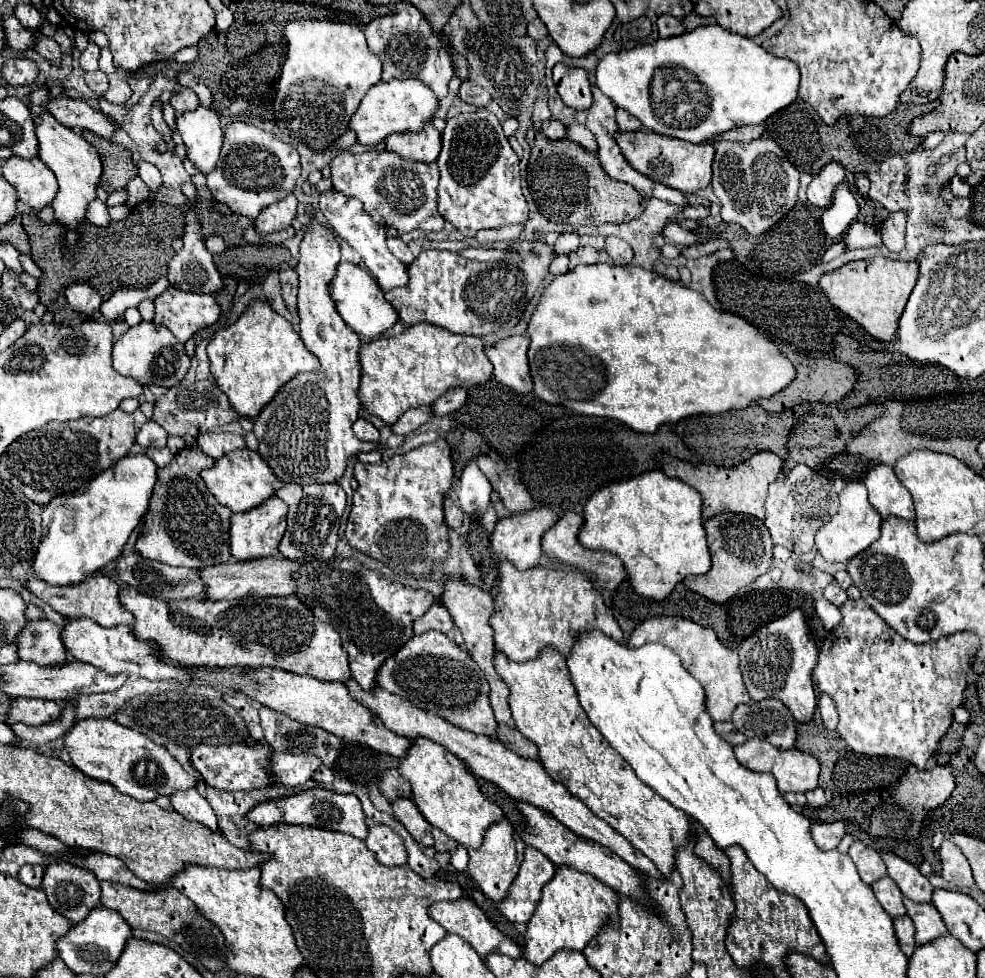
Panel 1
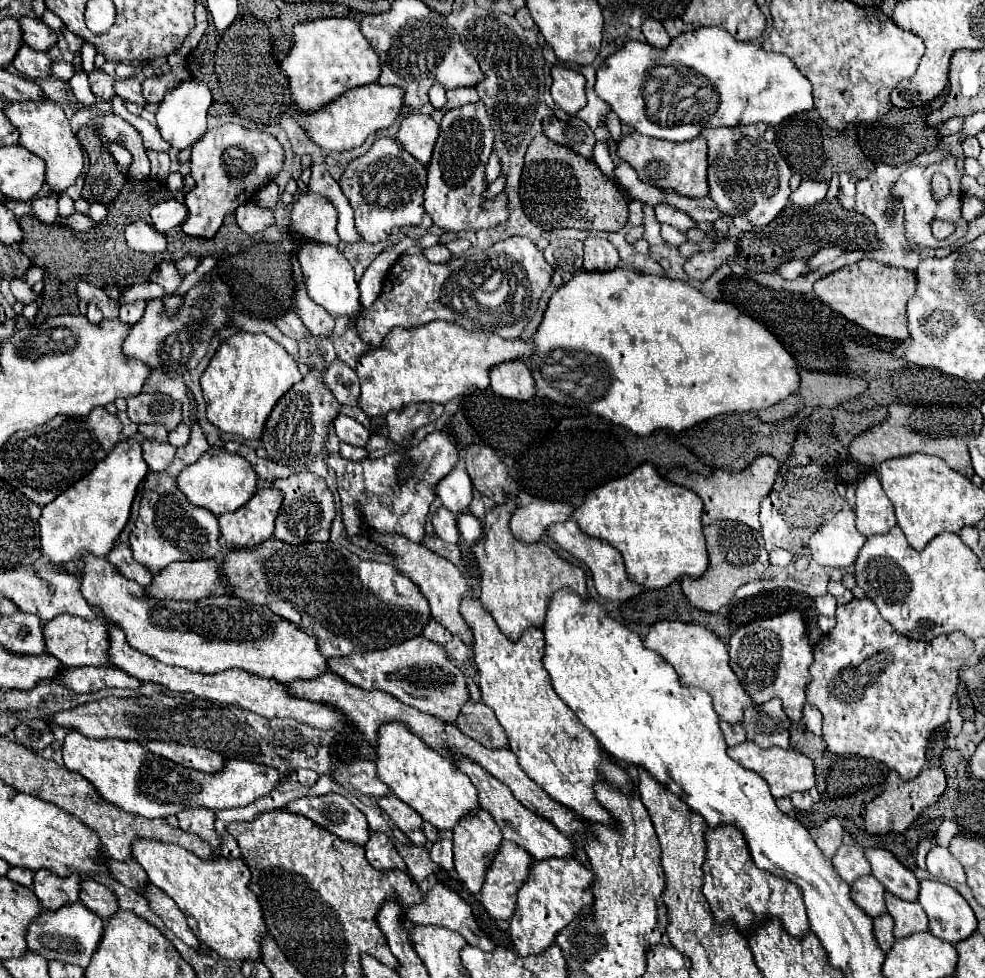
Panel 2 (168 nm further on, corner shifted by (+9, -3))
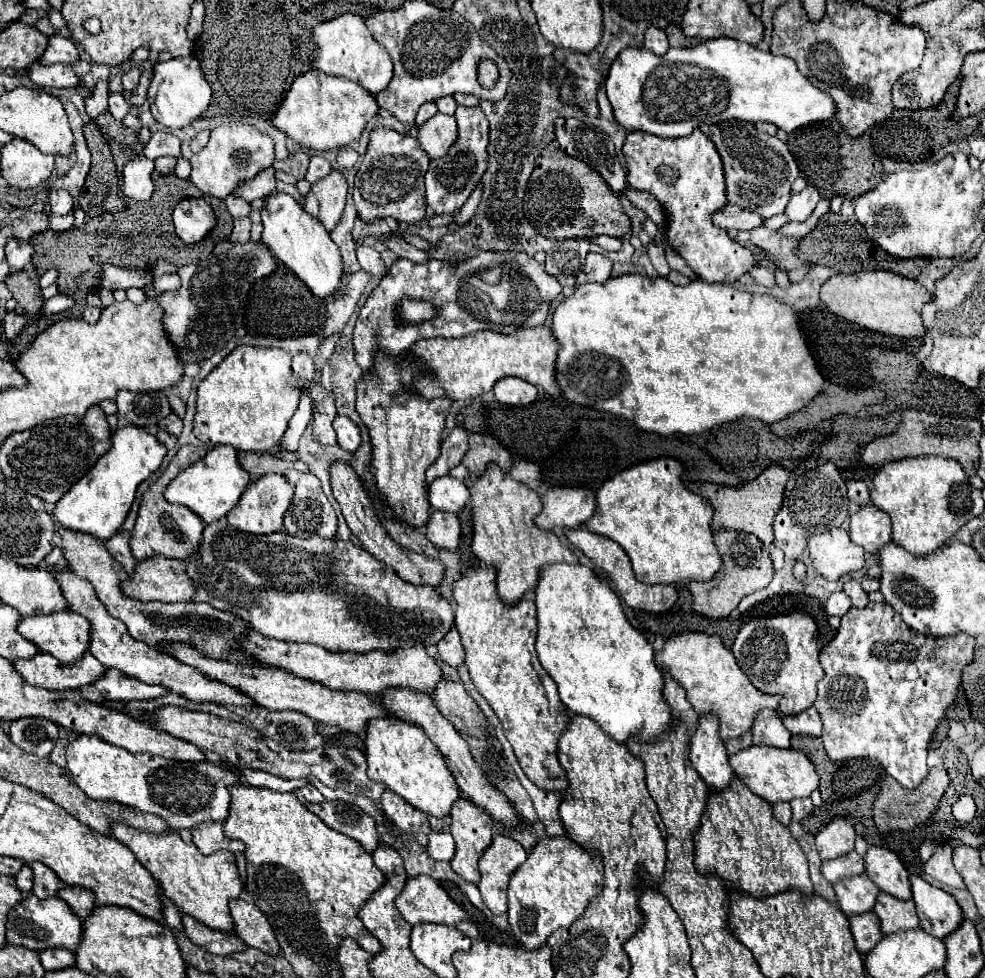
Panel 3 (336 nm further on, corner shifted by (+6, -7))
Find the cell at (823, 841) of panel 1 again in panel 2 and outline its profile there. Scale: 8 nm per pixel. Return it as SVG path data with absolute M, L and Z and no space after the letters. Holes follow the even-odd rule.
M837 817L817 825L811 829L811 837L813 841L817 843L817 847L823 851L825 857L833 857L841 845L841 839L843 839L843 827L839 823Z

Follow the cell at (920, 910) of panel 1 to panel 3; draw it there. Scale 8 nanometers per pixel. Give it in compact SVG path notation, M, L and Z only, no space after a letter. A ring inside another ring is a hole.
M880 891L872 911L880 919L882 933L894 933L900 929L920 927L912 899L896 899L896 897Z

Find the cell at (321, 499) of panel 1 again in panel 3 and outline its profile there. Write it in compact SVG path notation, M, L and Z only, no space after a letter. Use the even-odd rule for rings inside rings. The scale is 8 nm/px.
M286 471L284 473L286 479L296 487L292 505L288 507L286 515L284 515L284 529L288 535L298 535L298 537L322 537L322 539L332 539L336 535L336 527L338 527L338 519L336 513L330 505L330 501L326 499L322 487L320 487L320 479L310 473L310 471Z

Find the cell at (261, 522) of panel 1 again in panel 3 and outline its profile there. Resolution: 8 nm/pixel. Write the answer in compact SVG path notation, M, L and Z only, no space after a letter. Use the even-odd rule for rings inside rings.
M280 473L264 475L246 487L244 495L240 497L240 503L226 515L228 523L240 531L248 531L254 535L276 533L282 529L282 519L292 501L292 495L294 495L294 487L284 479L284 475Z

